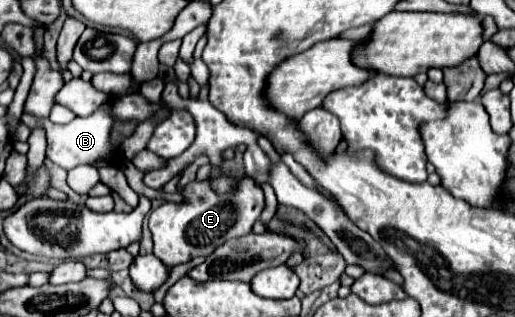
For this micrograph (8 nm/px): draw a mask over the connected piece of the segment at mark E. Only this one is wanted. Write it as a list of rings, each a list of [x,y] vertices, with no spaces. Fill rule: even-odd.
[[[243,178],[237,186],[237,192],[227,196],[215,194],[209,182],[191,182],[183,188],[183,194],[187,198],[185,204],[167,202],[161,208],[155,208],[149,216],[149,228],[153,232],[155,244],[153,254],[171,268],[197,256],[209,256],[211,250],[223,242],[249,234],[265,208],[263,188],[257,186],[251,178]]]

